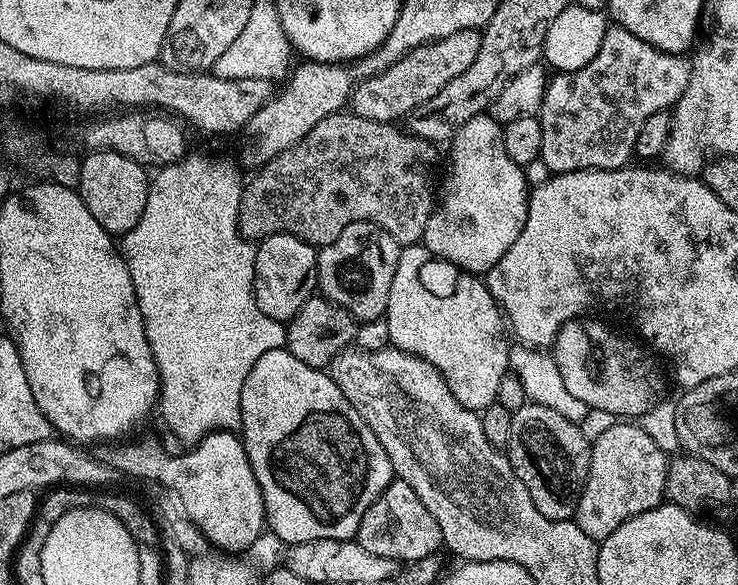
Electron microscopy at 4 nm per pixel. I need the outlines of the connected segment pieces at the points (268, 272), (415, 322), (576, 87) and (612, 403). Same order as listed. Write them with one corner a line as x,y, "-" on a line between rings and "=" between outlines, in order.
290,233
267,236
255,245
254,298
270,318
287,322
317,291
316,254
317,249
302,238
294,238
=
423,243
401,247
398,266
394,270
394,282
390,282
386,319
390,326
391,347
430,362
430,366
444,375
446,386
450,386
450,394
454,394
462,406
479,414
486,406
497,403
500,386
510,372
510,336
506,331
506,317
500,305
479,275
463,272
445,260
437,260
=
619,26
607,29
602,38
602,46
598,46
598,54
573,72
557,71
546,86
546,94
542,98
539,110
542,126
542,150
539,163
545,164
552,174
561,172
581,172
587,168
622,168
633,159
638,134
642,134
642,126
646,126
646,118
650,114
658,114
671,109
678,97
686,90
686,82
690,82
691,59
679,52
663,52
630,34
630,30
=
592,319
568,320
556,331
550,355
556,361
558,374
562,374
562,382
566,382
566,390
586,402
588,409
608,410
617,418
646,415
662,396
653,357
635,339
627,340
602,321

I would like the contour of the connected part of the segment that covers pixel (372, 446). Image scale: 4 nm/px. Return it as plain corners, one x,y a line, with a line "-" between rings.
287,347
270,350
266,354
262,354
262,358
258,358
258,362
254,362
250,374
246,374
246,382
242,382
240,409
242,410
242,422
238,432
243,439
250,469
254,472
254,478
257,479
258,486
261,488
262,502
265,506
265,521
270,531
288,546
302,542
314,542
320,538
353,539
362,522
362,514
366,514
366,510
370,510
370,506
378,498
378,494
382,494
382,490
386,490
386,486
394,478
394,473
386,450
382,450
382,442
378,442
374,430
370,430
370,426
364,421
362,414
358,414
358,410
354,410
354,406
350,406
350,402
344,397
342,390
338,390
338,386
332,381
327,371
314,366
306,366
306,362
298,362
298,358
294,358
294,354
290,354

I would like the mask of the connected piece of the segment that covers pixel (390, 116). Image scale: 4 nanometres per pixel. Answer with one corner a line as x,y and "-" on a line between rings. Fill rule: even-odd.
475,28
458,30
458,34
450,34
432,44
424,44
420,48
410,50
401,60
394,62
384,72
376,76
361,79
352,91
350,111
358,118
366,118
374,122
391,124
407,117
418,106
430,102
446,82
458,78
462,70
470,67
470,62
478,58
478,46
481,33

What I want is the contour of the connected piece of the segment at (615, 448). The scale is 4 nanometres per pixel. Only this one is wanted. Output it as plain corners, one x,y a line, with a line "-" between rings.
617,422
591,441
591,446
590,470
580,491
574,523
591,540
602,542
622,522
665,503
670,456
636,422

